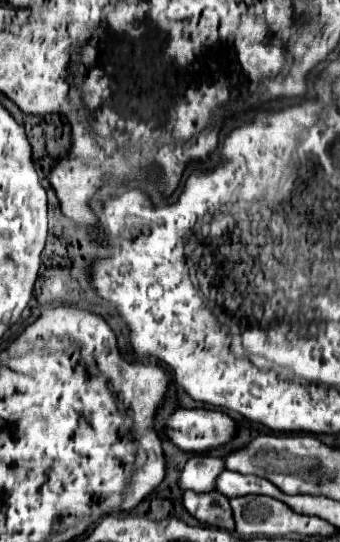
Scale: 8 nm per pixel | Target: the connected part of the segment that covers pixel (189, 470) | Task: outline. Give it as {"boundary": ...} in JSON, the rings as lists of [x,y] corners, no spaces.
{"boundary":[[[195,454],[185,464],[181,478],[179,478],[179,486],[183,490],[197,490],[197,492],[215,490],[213,482],[217,480],[217,474],[221,474],[221,470],[225,470],[223,460],[203,456],[203,454]]]}

